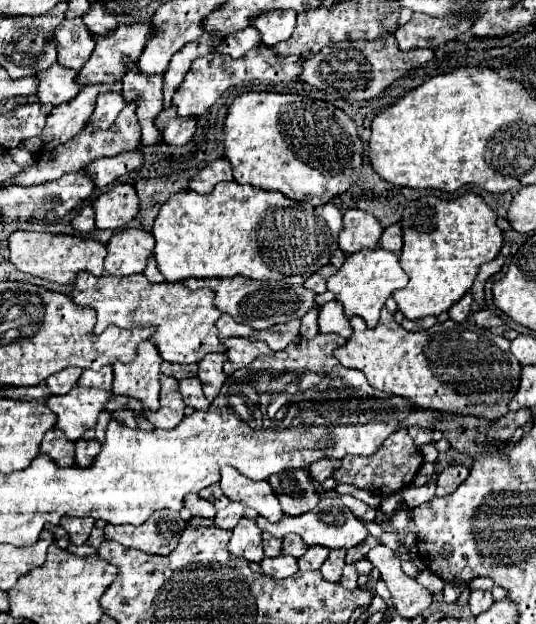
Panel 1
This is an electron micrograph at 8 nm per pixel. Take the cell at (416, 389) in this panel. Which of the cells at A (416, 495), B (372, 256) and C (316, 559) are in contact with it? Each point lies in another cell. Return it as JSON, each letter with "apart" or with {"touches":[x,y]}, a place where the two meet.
{"A":"apart","B":{"touches":[363,321]},"C":"apart"}

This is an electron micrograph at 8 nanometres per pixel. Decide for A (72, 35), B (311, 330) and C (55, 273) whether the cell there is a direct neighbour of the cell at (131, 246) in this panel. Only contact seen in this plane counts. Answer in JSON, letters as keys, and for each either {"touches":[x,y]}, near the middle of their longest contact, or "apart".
{"A":"apart","B":"apart","C":{"touches":[103,259]}}

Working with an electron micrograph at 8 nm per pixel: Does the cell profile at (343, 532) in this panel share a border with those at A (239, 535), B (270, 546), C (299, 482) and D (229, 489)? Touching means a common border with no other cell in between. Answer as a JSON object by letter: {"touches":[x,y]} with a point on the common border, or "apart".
{"A":{"touches":[257,526]},"B":{"touches":[272,535]},"C":{"touches":[303,512]},"D":{"touches":[269,520]}}

